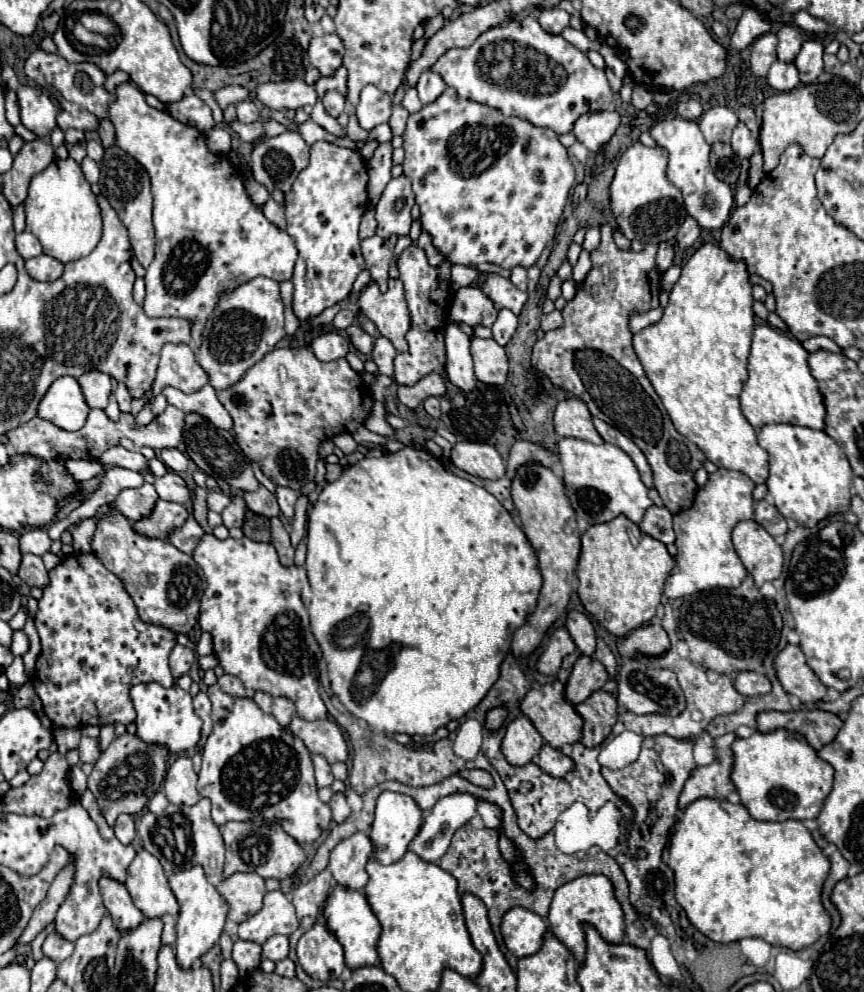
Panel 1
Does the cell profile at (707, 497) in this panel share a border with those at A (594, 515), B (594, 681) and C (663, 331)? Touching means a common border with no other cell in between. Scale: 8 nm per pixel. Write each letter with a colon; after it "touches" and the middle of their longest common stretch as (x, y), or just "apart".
A: apart
B: apart
C: touches (739, 472)

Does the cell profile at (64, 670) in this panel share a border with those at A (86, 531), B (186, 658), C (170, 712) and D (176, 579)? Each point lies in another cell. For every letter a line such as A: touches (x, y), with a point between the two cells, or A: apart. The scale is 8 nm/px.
A: touches (82, 552)
B: touches (168, 663)
C: touches (156, 682)
D: touches (129, 595)

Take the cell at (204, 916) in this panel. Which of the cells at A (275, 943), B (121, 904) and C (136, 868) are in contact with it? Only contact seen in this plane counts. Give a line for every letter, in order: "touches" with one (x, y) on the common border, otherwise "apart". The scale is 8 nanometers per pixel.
A: apart
B: apart
C: touches (174, 895)

